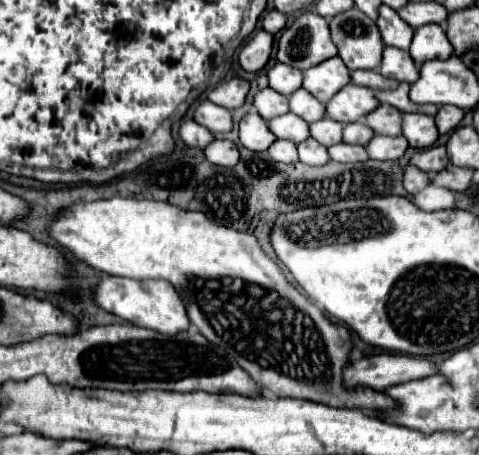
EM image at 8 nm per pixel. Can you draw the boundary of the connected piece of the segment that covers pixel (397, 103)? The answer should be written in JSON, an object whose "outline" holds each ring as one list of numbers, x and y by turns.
{"outline":[[400,83,394,91,374,91,374,95,380,103,388,103,402,113,428,113,428,115,436,113,436,109,438,109,436,105,416,105,416,103,412,103,410,97,408,97,408,89,410,89,408,83]]}

